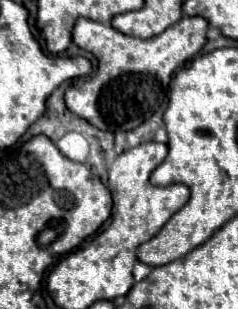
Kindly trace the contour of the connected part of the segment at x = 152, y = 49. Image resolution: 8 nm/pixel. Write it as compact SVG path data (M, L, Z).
M183 16L177 24L149 40L121 34L109 24L79 18L71 40L79 48L89 50L99 66L85 84L65 90L65 106L99 130L133 130L163 104L173 72L203 48L205 36L207 20L201 16Z

